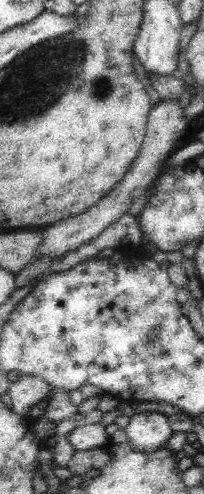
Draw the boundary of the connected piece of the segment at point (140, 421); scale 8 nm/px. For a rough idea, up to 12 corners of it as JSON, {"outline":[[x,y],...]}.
{"outline":[[133,414],[124,431],[143,452],[173,435],[168,416]]}

